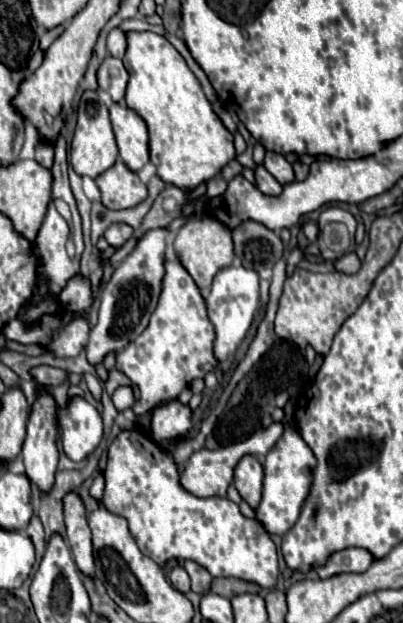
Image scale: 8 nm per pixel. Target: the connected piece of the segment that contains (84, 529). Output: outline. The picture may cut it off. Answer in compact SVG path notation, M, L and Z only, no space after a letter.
M68 493L64 497L64 519L66 519L66 541L72 549L76 567L80 573L94 579L94 557L92 557L92 541L90 527L86 519L86 509L78 495Z

